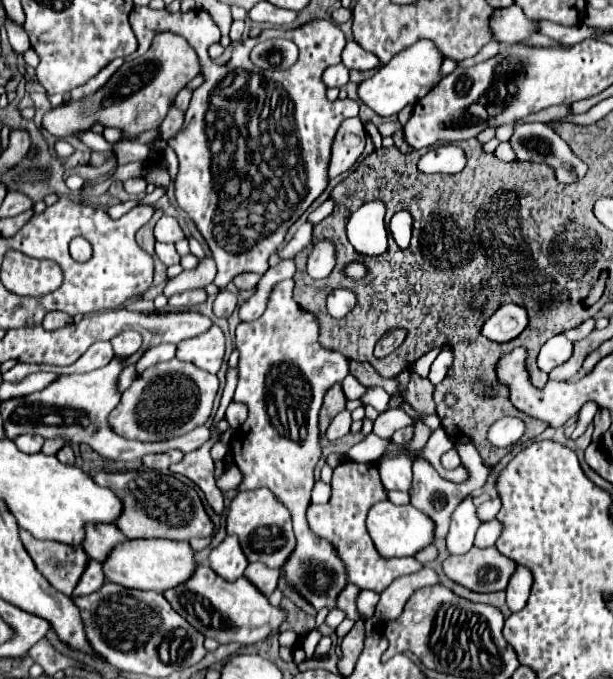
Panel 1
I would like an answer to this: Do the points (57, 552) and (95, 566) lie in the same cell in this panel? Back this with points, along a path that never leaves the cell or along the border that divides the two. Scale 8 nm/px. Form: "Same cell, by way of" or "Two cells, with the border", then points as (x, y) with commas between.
Two cells, with the border (73, 596), (74, 589), (76, 588), (76, 585), (78, 584), (78, 581), (80, 580), (82, 573), (84, 572), (85, 564), (88, 564), (89, 558)

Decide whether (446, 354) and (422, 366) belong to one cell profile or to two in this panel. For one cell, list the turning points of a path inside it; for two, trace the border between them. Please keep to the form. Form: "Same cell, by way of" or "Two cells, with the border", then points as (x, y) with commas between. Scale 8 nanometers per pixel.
Two cells, with the border (427, 378), (430, 372), (430, 367), (432, 366), (434, 359), (436, 359), (436, 357), (440, 354), (441, 348)

